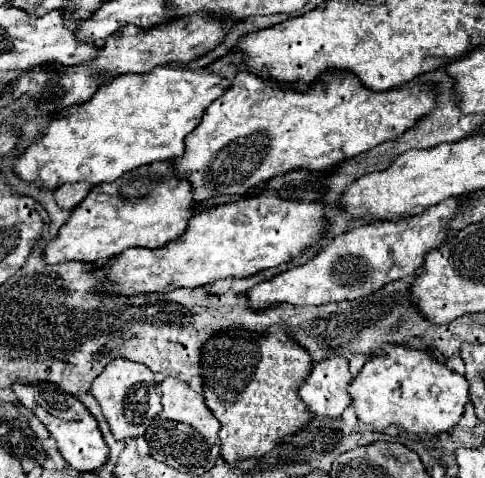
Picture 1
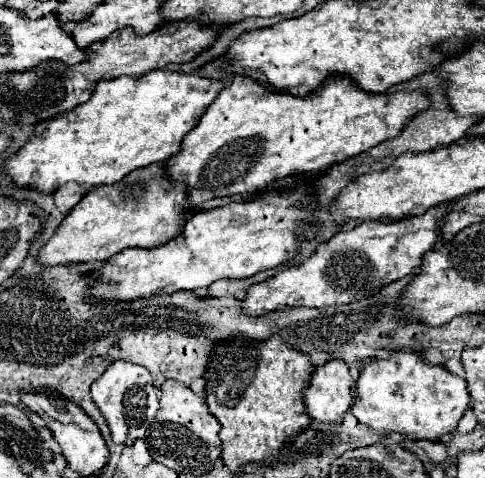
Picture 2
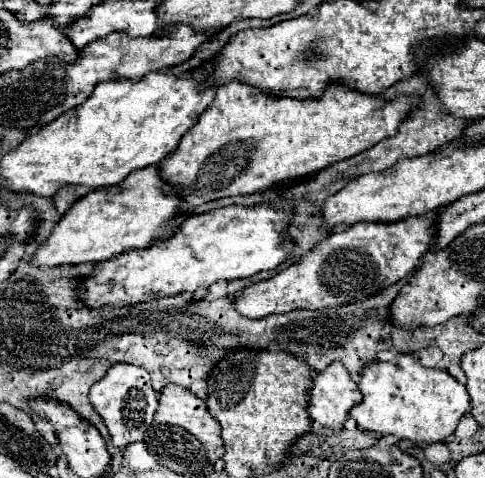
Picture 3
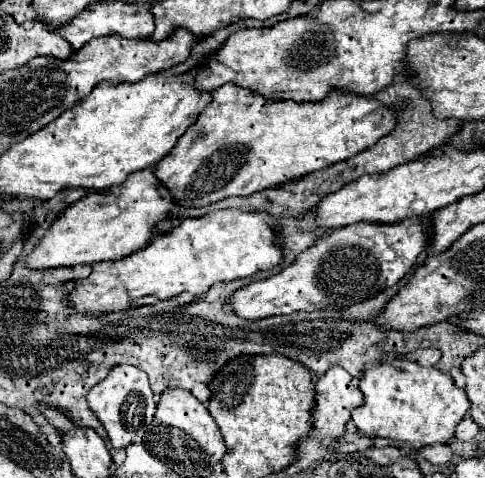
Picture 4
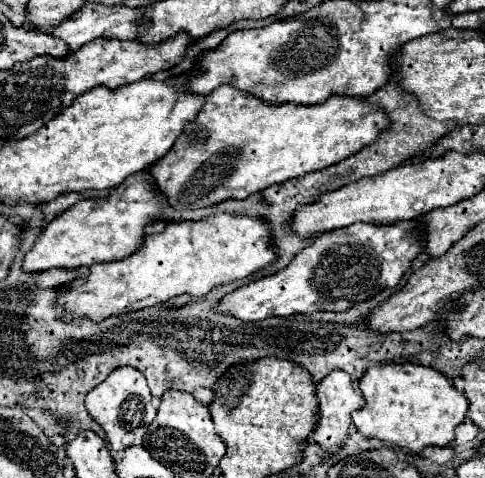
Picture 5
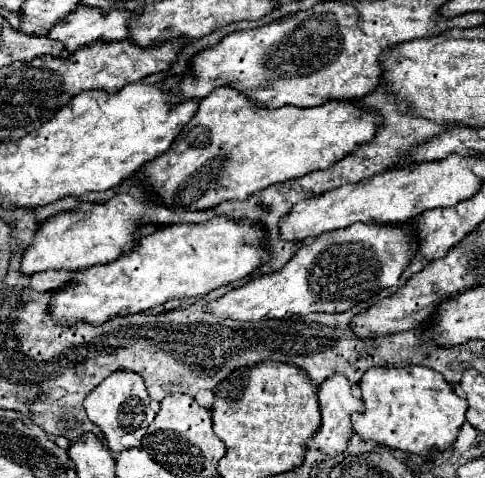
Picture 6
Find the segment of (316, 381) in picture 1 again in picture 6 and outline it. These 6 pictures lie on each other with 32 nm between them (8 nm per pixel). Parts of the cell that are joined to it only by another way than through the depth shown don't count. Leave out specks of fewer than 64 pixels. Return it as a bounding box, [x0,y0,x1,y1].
[308,374,364,456]

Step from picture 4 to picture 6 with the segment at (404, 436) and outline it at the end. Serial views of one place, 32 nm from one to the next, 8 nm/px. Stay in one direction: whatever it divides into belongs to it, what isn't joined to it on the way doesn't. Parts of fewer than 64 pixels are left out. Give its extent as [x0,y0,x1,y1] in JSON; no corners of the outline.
[352,368,466,460]

